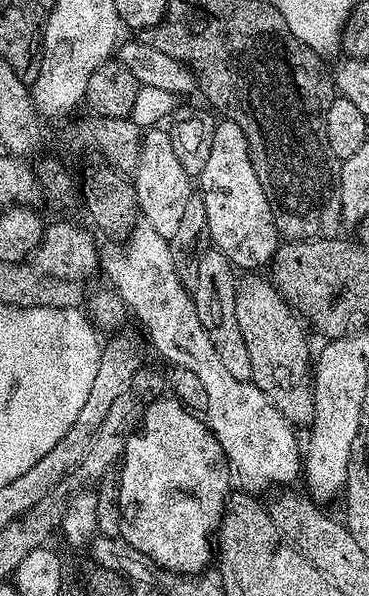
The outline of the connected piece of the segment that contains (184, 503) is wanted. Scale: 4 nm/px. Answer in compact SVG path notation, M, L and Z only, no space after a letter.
M163 396L156 399L147 406L142 425L126 441L120 473L120 537L173 574L201 575L209 562L211 565L212 539L222 522L226 499L232 493L232 470L210 427L177 398Z

